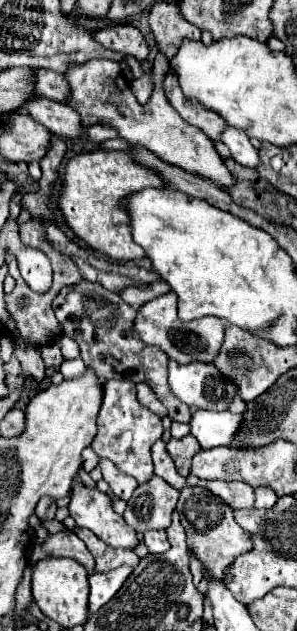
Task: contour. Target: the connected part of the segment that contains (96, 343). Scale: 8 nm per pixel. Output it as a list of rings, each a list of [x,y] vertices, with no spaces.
[[[80,281],[74,287],[64,287],[52,301],[56,319],[62,325],[66,337],[74,339],[80,347],[82,361],[102,379],[128,379],[132,383],[148,383],[158,395],[162,405],[170,411],[170,419],[190,423],[192,411],[170,393],[168,387],[168,357],[158,347],[146,347],[134,333],[136,311],[122,301],[120,295],[102,289],[90,281]]]

